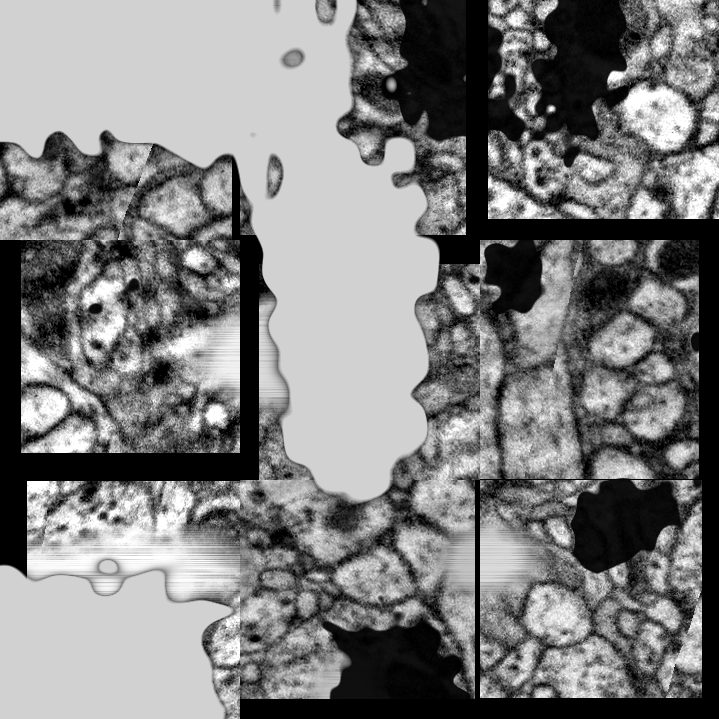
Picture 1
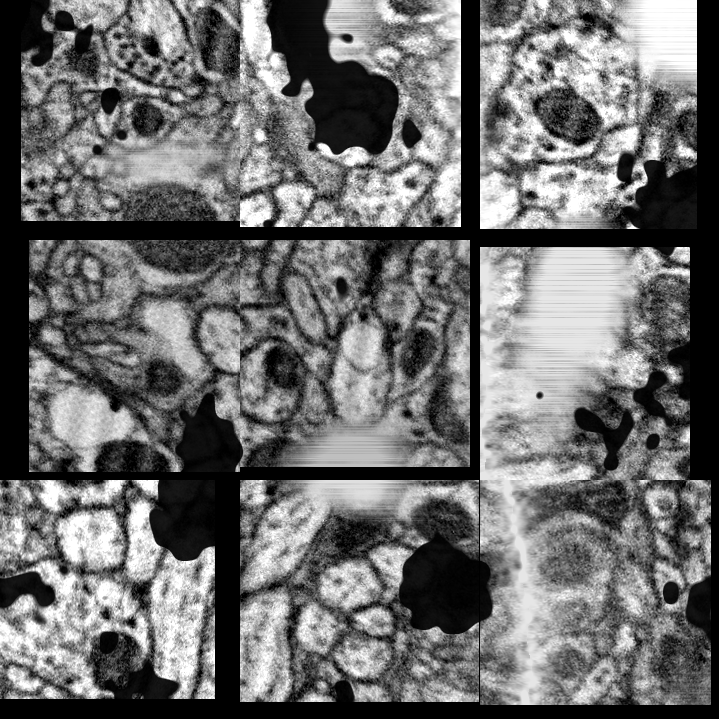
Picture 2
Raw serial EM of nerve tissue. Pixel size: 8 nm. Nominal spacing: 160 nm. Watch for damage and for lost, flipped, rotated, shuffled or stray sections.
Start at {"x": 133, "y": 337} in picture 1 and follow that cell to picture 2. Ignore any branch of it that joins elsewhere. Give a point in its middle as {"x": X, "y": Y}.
{"x": 532, "y": 440}

